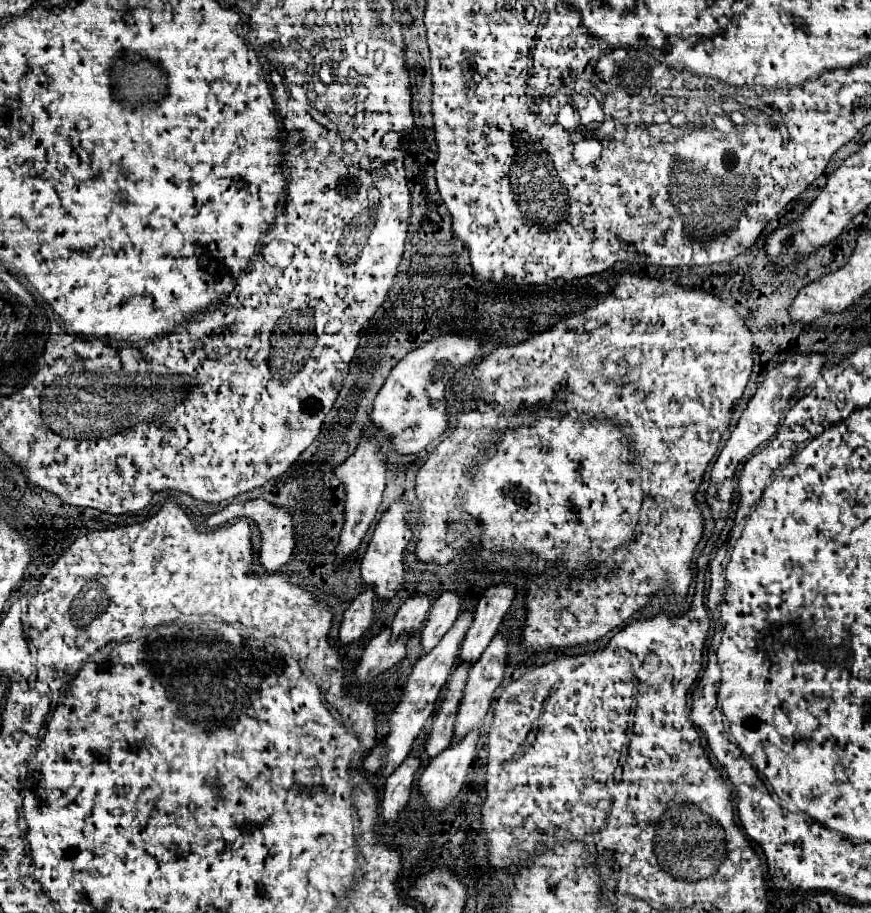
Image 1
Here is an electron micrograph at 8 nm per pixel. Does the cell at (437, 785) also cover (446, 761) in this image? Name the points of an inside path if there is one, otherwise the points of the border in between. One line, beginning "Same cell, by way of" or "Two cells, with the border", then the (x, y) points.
Same cell, by way of (435, 771)

